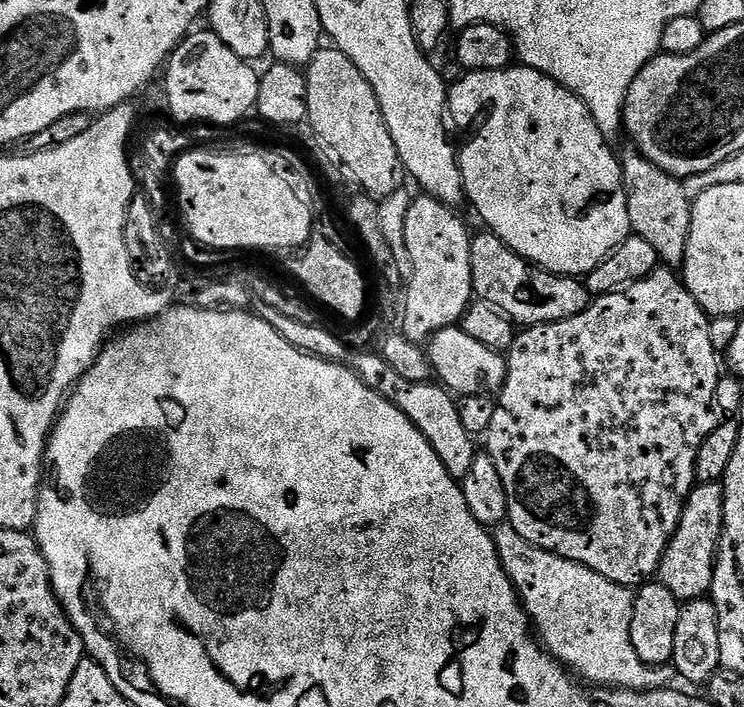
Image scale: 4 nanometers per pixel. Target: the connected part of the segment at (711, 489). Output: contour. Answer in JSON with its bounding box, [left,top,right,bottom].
[658,483,724,602]

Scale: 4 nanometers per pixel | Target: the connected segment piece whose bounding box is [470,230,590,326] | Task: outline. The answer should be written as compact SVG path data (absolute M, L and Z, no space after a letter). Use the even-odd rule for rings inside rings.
M484 230L481 231L481 236L478 234L472 236L472 245L470 246L470 266L472 267L472 291L477 297L486 302L494 302L494 306L498 306L498 310L502 310L511 318L517 325L531 326L533 324L549 324L550 322L562 322L566 318L574 318L574 314L582 314L582 310L586 310L590 303L590 293L588 285L583 279L574 276L556 276L553 272L548 272L544 268L537 268L535 264L529 264L528 261L523 260L517 252L507 248L502 241L500 241L494 233Z

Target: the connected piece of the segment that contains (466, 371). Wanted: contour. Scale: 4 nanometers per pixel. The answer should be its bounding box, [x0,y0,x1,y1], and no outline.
[426,326,508,397]

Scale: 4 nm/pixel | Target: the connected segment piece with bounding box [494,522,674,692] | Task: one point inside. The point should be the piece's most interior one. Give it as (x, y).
(583, 620)

